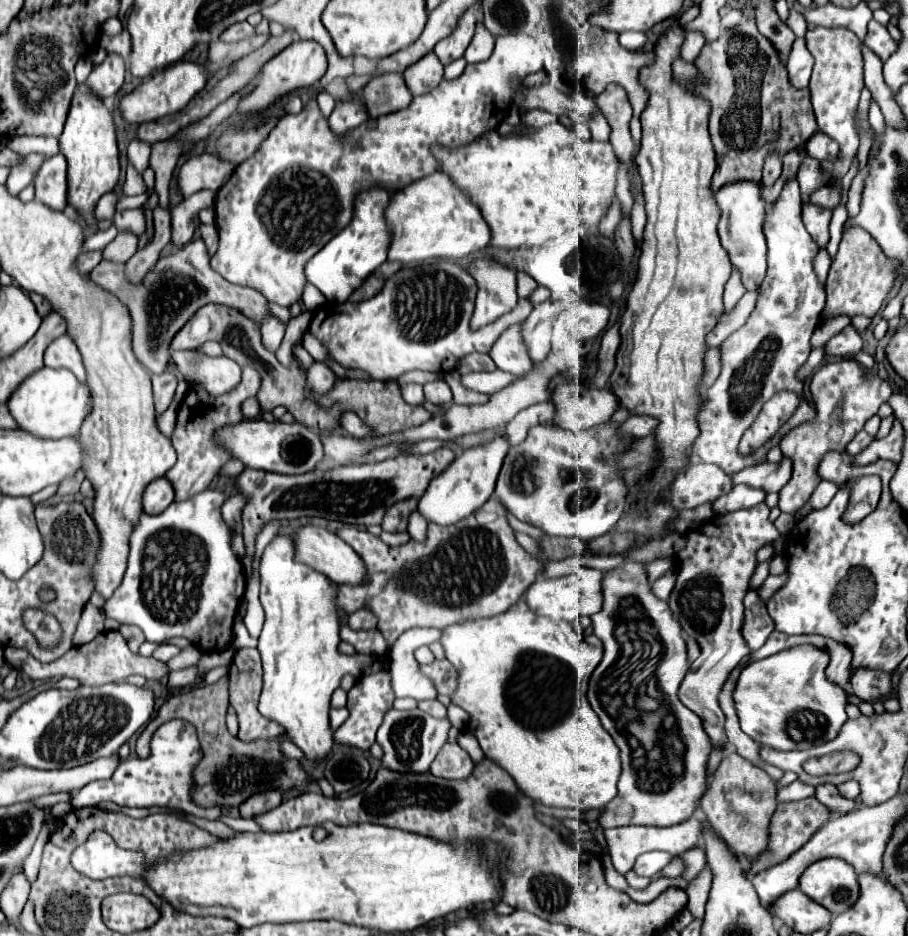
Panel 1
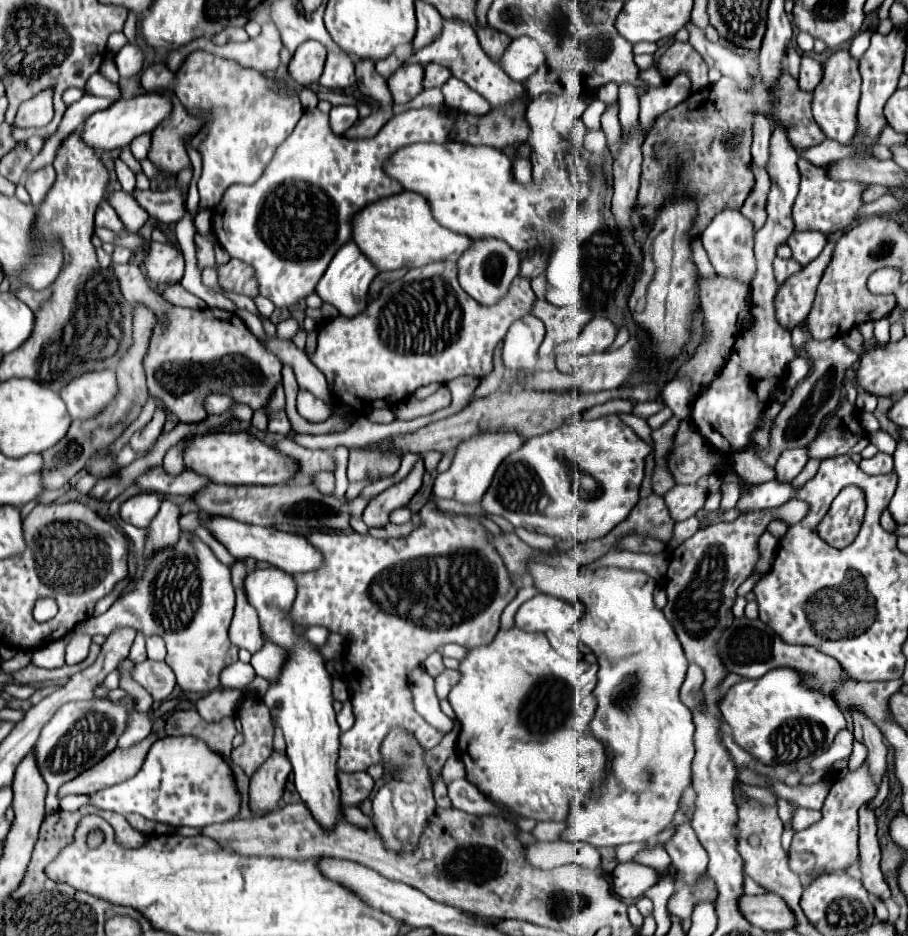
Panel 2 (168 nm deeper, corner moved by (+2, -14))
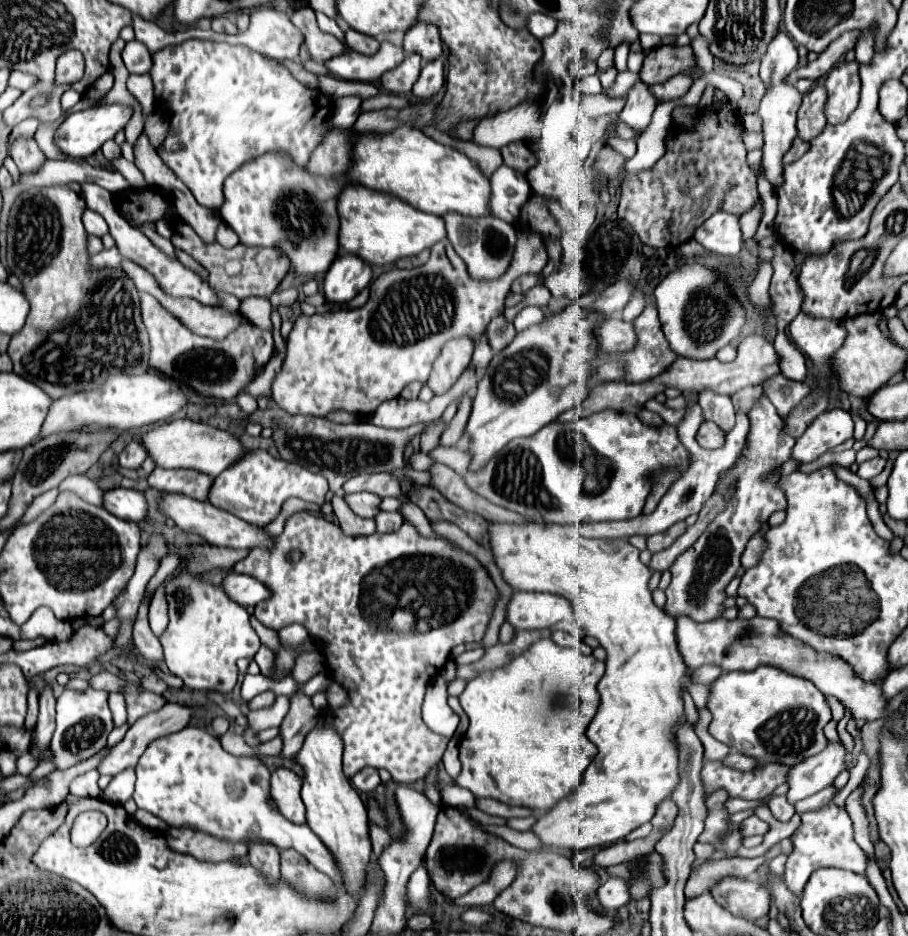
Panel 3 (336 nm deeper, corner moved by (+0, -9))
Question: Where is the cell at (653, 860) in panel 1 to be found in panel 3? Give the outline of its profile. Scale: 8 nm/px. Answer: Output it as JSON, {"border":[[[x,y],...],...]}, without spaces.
{"border":[[[612,877],[608,879],[606,883],[602,883],[596,891],[596,897],[598,897],[598,903],[604,911],[616,911],[618,907],[626,905],[630,901],[630,895],[628,895],[628,881],[624,879],[618,879],[618,877]]]}

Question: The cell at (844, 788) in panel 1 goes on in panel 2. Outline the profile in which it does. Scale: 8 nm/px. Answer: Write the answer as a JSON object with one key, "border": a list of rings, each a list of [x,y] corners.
{"border":[[[862,762],[862,766],[856,770],[848,770],[842,780],[836,780],[824,802],[822,820],[806,830],[796,832],[792,838],[790,868],[798,872],[802,880],[806,880],[808,874],[844,870],[858,860],[858,810],[860,806],[868,804],[876,796],[876,792],[878,786],[876,782],[872,782],[872,778],[868,778],[866,762]]]}

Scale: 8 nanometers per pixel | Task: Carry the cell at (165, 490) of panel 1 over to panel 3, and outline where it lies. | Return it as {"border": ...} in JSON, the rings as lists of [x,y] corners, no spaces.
{"border":[[[108,489],[102,497],[102,507],[124,521],[142,521],[146,517],[146,501],[134,489]]]}

